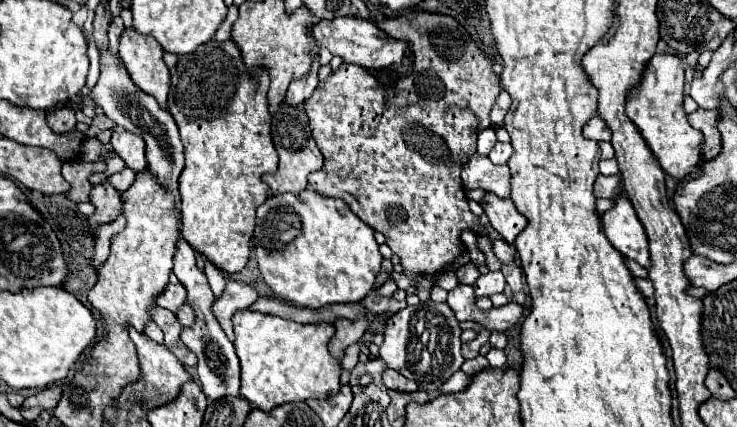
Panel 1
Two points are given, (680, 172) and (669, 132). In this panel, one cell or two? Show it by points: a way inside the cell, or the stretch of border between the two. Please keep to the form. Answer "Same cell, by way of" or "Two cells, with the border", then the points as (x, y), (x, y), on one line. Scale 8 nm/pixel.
Same cell, by way of (680, 148)

